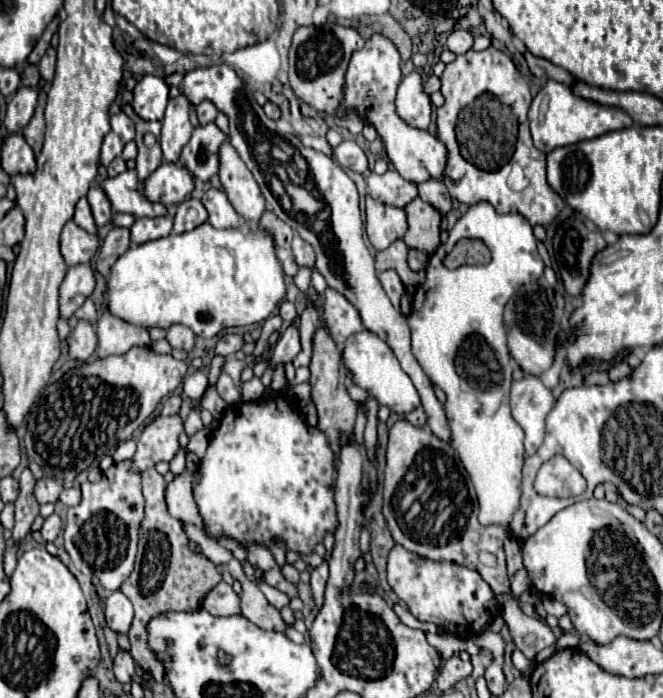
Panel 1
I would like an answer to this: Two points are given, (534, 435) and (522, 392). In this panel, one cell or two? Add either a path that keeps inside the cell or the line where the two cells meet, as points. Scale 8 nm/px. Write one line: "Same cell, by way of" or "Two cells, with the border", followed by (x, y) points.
Same cell, by way of (531, 413)

